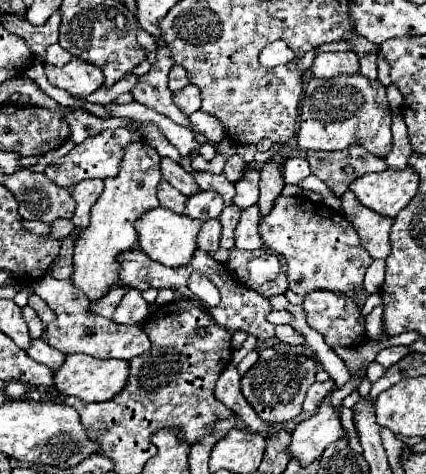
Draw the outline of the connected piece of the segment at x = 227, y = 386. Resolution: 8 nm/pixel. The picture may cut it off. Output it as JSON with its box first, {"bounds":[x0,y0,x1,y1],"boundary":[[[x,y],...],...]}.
{"bounds":[215,365,267,433],"boundary":[[[229,365],[223,375],[219,377],[217,381],[217,387],[215,387],[215,397],[225,405],[229,407],[231,411],[237,413],[237,417],[245,423],[245,427],[249,431],[255,431],[255,433],[263,433],[267,431],[267,425],[259,419],[259,415],[255,413],[255,409],[247,403],[247,399],[241,395],[241,385],[239,385],[241,377],[235,369],[235,365]]]}

